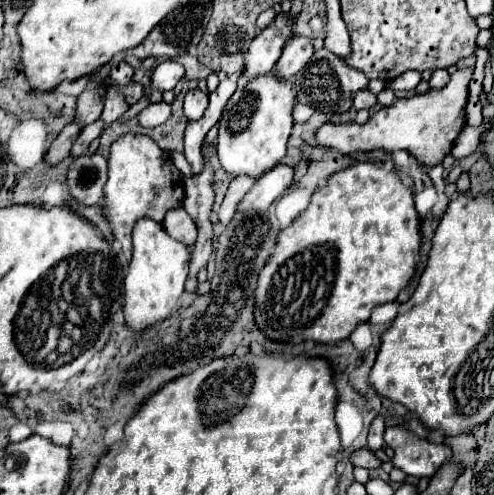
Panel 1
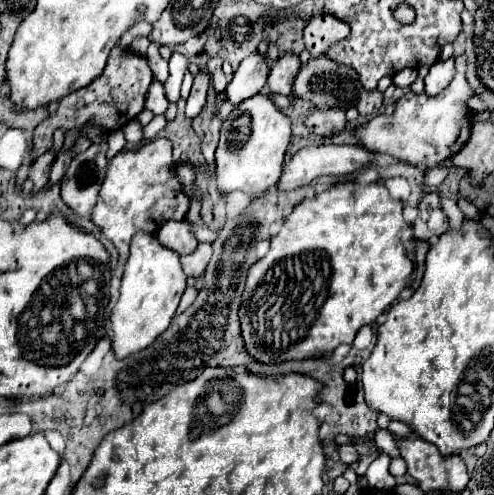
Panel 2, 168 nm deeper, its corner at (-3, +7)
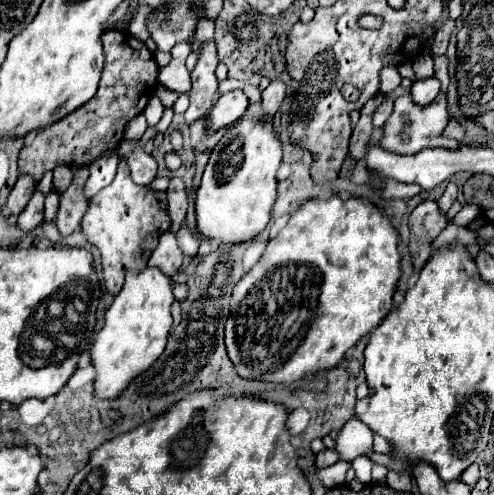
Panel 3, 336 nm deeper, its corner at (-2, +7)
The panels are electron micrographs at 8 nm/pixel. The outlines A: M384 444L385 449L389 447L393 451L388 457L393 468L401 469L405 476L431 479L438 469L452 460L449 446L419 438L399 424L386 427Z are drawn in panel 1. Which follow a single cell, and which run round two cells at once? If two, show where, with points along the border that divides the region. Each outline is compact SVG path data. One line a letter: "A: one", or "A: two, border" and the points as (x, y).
A: one

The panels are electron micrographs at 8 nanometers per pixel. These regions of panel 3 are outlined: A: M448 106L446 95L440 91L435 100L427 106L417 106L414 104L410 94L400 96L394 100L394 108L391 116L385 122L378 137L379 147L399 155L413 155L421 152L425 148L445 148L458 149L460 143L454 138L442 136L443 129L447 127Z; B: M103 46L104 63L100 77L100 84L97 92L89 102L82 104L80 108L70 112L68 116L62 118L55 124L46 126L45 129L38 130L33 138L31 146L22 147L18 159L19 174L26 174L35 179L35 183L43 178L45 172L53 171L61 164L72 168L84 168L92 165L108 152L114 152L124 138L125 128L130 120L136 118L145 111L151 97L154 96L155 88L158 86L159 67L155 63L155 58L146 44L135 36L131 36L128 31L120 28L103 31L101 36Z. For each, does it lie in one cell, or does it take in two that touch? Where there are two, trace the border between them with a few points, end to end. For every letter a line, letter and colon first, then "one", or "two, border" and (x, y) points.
A: one
B: one

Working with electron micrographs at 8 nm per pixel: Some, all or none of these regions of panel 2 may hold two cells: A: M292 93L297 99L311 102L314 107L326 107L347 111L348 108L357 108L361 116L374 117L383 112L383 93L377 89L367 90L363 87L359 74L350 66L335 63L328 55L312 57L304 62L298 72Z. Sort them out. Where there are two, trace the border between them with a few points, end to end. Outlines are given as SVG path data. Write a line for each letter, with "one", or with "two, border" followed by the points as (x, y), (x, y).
A: one

